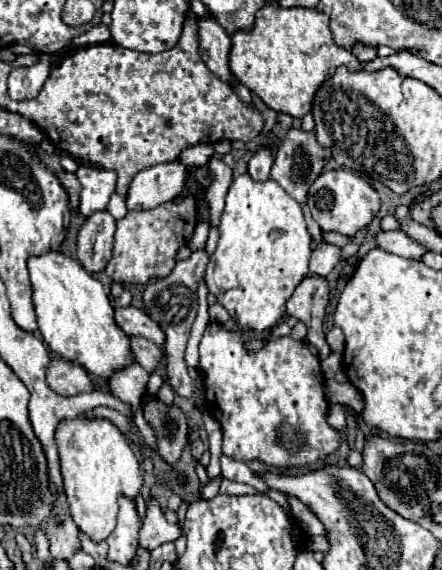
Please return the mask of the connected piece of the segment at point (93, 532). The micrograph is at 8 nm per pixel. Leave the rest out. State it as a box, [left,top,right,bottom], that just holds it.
[56,419,144,541]

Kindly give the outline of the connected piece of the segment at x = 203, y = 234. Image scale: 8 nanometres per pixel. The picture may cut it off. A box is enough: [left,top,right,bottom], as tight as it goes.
[188,223,210,251]

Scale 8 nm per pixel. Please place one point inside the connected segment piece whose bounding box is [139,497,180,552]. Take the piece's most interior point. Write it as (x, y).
(155, 530)

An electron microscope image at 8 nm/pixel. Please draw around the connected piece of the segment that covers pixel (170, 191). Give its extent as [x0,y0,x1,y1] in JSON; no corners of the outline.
[126,161,186,211]

